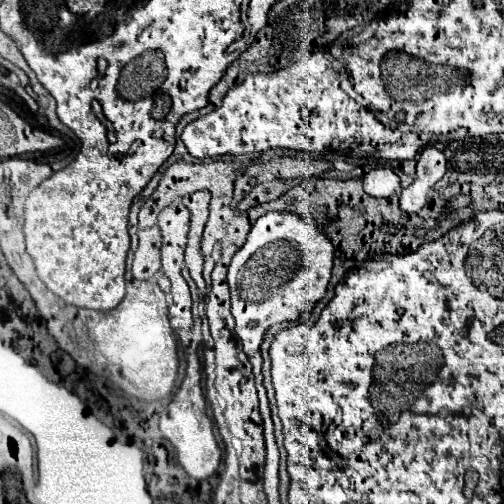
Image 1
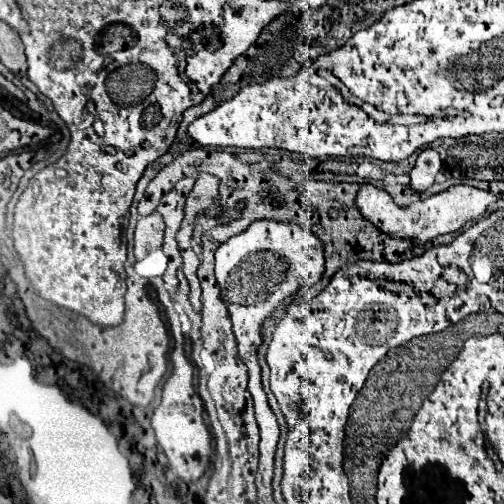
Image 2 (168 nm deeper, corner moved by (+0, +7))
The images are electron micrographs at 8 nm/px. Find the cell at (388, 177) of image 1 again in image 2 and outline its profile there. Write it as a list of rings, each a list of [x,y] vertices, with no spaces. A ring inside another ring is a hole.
[[[372,183],[360,185],[358,197],[356,197],[360,213],[364,213],[364,217],[368,217],[378,229],[392,233],[394,237],[410,237],[414,243],[426,243],[438,235],[458,231],[466,221],[482,217],[488,205],[494,201],[496,197],[492,193],[470,187],[470,185],[454,185],[442,193],[436,193],[405,208],[397,206],[384,189]]]

